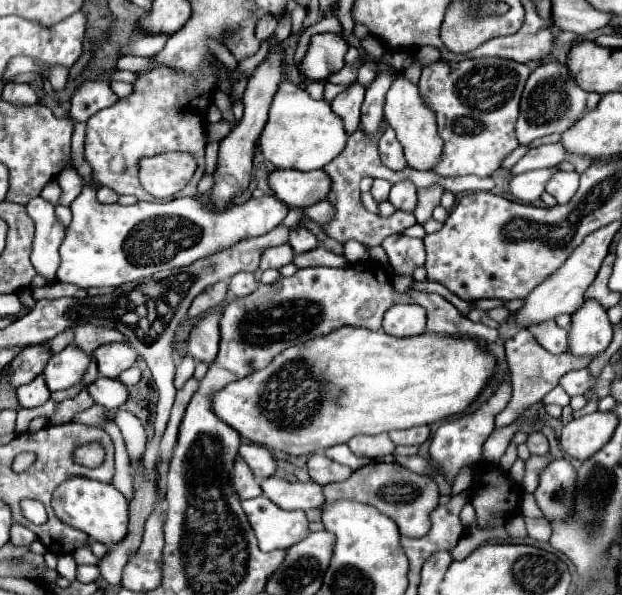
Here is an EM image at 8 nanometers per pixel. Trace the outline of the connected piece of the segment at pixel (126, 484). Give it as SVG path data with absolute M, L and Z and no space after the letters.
M114 421L105 422L102 426L110 435L115 448L115 476L113 485L128 499L130 503L133 497L133 481L129 456L118 426Z

